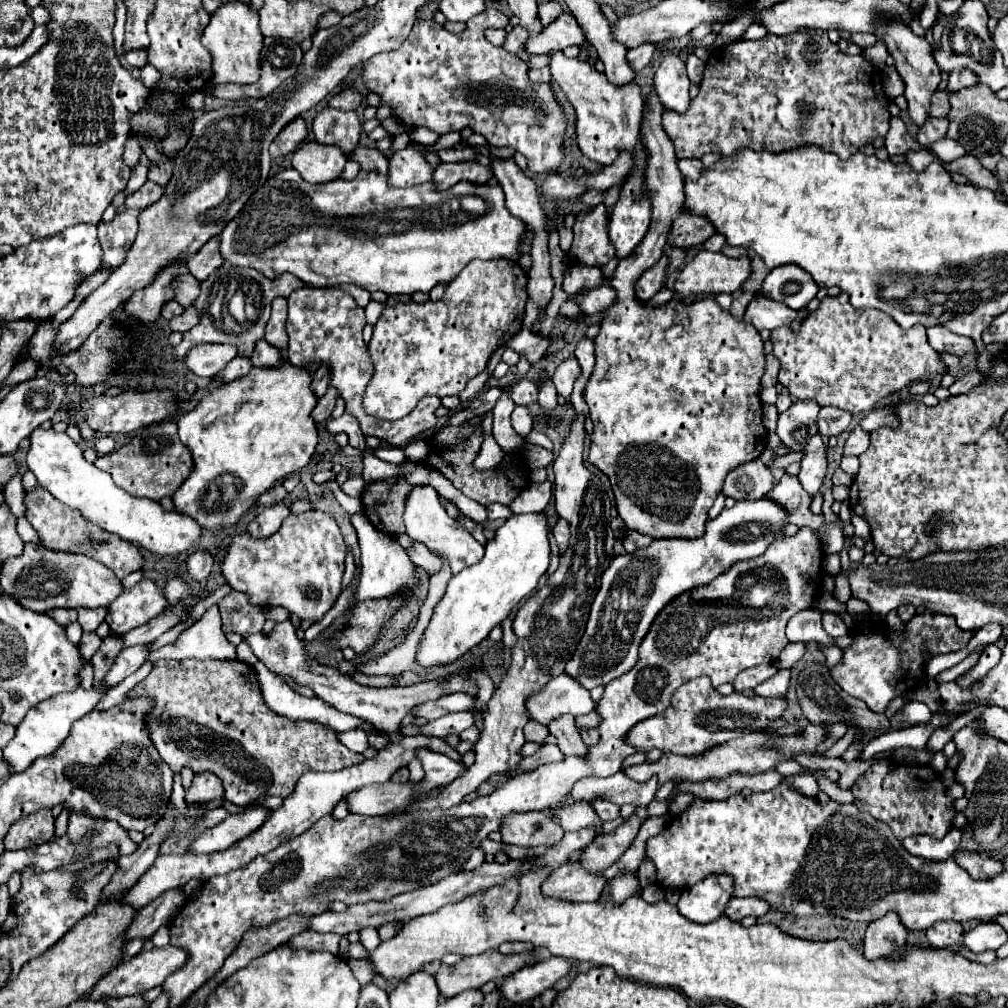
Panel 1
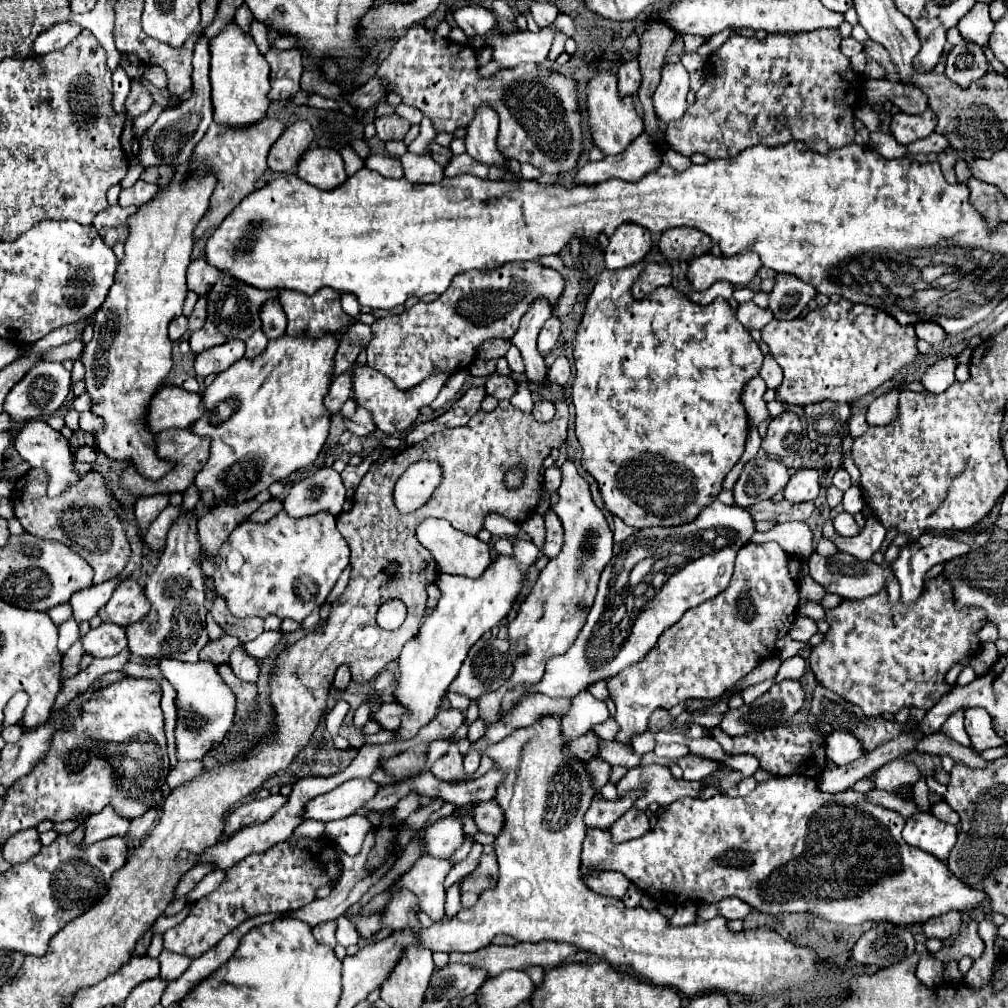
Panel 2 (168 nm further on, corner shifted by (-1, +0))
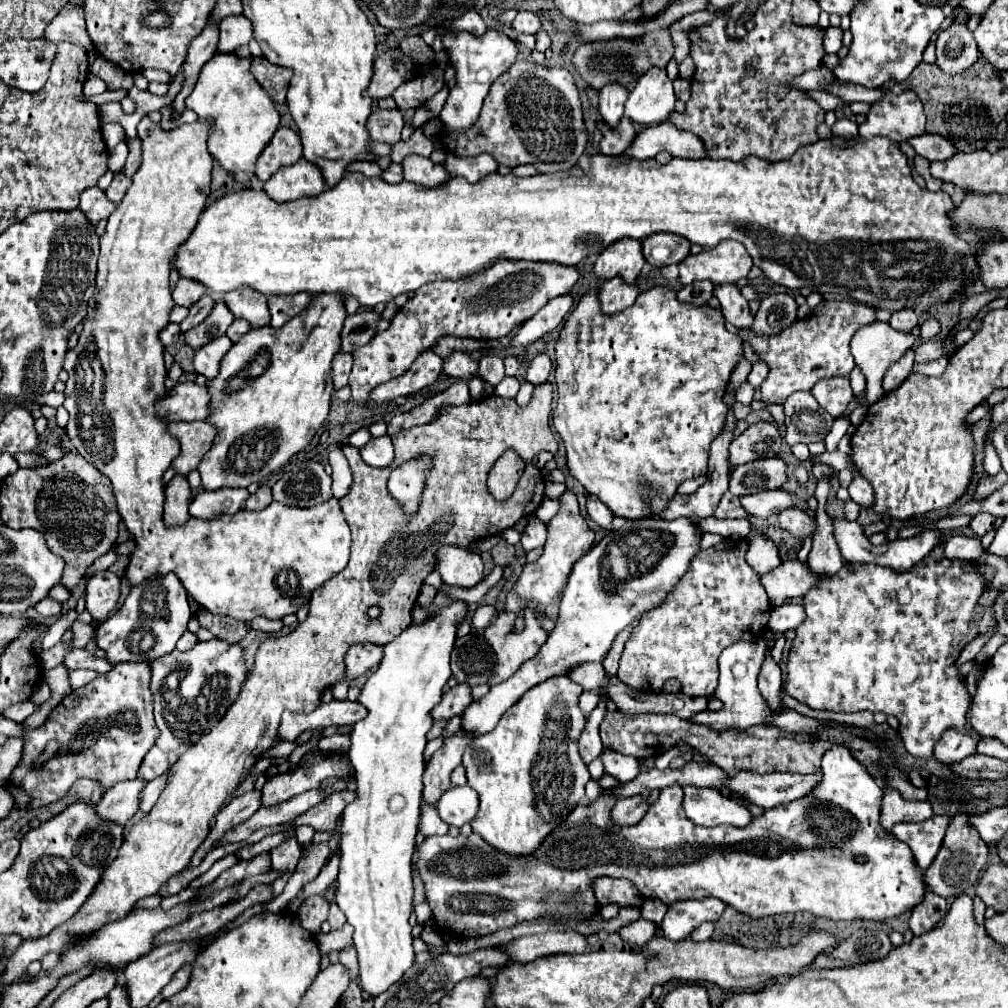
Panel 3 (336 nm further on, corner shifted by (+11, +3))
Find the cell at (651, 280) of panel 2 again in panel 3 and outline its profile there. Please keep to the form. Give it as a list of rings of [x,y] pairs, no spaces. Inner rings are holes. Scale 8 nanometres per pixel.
[[[607,279],[601,283],[601,291],[599,291],[599,301],[603,307],[603,313],[619,313],[623,309],[627,309],[629,305],[635,303],[637,295],[639,295],[639,285],[637,283],[625,283],[623,279]]]

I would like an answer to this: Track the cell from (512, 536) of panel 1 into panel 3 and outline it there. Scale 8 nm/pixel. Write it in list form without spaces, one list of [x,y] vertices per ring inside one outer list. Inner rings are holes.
[[[461,599],[451,601],[423,623],[409,625],[397,639],[383,647],[383,659],[379,669],[367,679],[359,703],[369,709],[369,715],[353,725],[349,761],[353,767],[353,779],[357,785],[357,799],[343,811],[341,825],[341,865],[339,865],[339,889],[335,895],[337,905],[347,915],[347,921],[355,927],[353,941],[359,953],[359,983],[369,997],[385,993],[395,985],[405,971],[415,963],[413,935],[409,915],[413,911],[413,869],[411,859],[415,853],[415,835],[421,819],[421,775],[425,771],[423,749],[427,745],[427,731],[431,729],[429,711],[441,701],[443,685],[451,677],[449,657],[457,639],[457,629],[465,621],[469,605]]]

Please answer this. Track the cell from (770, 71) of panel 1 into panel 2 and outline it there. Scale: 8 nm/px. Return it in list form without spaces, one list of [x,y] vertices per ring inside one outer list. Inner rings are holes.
[[[817,30],[817,32],[809,32],[809,34],[767,34],[763,40],[757,40],[757,38],[745,38],[745,36],[739,36],[739,34],[731,34],[725,44],[721,48],[717,48],[711,56],[709,56],[709,74],[705,78],[705,84],[699,88],[697,92],[697,100],[693,106],[687,108],[685,116],[681,120],[675,120],[675,122],[669,122],[667,124],[667,130],[665,130],[665,138],[667,138],[667,144],[671,150],[683,154],[683,156],[691,156],[695,152],[701,152],[701,154],[707,154],[711,160],[715,158],[733,158],[737,156],[739,152],[743,152],[745,148],[749,146],[757,146],[757,144],[765,144],[769,148],[777,148],[781,144],[787,144],[791,140],[799,140],[803,142],[807,148],[813,148],[817,152],[823,152],[827,154],[829,148],[841,148],[841,146],[847,146],[853,142],[853,136],[855,136],[855,128],[853,128],[853,118],[855,118],[855,108],[859,104],[859,98],[861,98],[861,88],[863,88],[863,82],[855,76],[855,72],[851,70],[851,64],[849,64],[849,58],[845,58],[839,50],[839,44],[841,44],[841,34],[839,30]]]

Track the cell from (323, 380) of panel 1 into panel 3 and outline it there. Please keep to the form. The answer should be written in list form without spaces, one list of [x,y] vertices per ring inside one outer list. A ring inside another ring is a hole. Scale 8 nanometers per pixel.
[[[373,311],[349,315],[345,319],[345,325],[341,331],[341,351],[351,353],[357,347],[369,343],[369,337],[373,337],[377,333],[377,319],[379,319],[379,315]]]

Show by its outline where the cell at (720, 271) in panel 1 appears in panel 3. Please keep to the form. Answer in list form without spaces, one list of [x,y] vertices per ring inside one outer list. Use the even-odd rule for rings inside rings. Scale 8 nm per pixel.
[[[739,241],[719,243],[715,249],[705,249],[699,255],[689,255],[679,263],[681,285],[691,285],[697,279],[721,283],[737,283],[751,269],[751,257]]]

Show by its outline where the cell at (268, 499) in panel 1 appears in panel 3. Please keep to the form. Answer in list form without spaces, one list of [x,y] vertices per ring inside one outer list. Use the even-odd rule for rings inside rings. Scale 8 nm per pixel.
[[[225,487],[225,491],[201,491],[189,505],[189,513],[191,517],[201,521],[215,519],[217,515],[233,515],[243,509],[247,497],[249,497],[247,489],[233,491]]]

